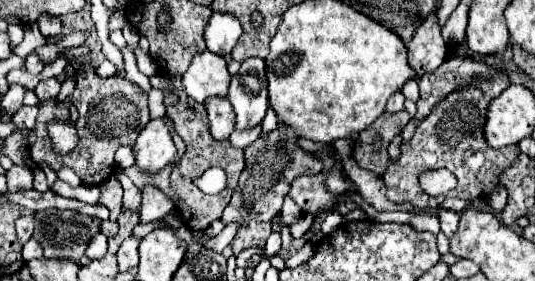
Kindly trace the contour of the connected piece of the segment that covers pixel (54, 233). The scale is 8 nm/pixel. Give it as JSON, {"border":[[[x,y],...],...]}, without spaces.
{"border":[[[47,209],[35,213],[33,237],[49,259],[81,259],[89,239],[99,231],[99,219],[75,211]]]}

